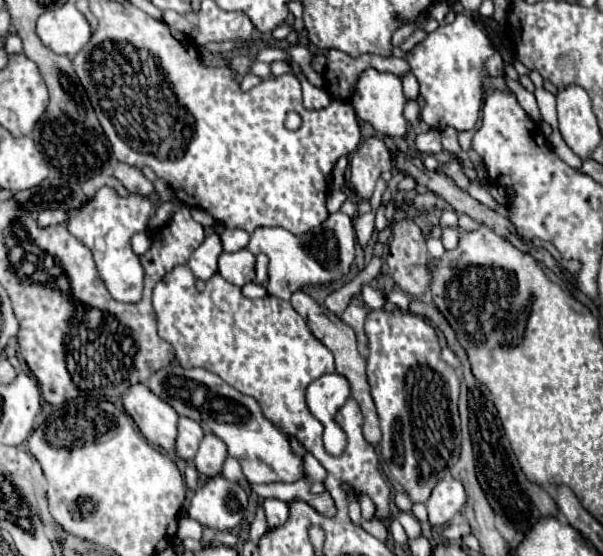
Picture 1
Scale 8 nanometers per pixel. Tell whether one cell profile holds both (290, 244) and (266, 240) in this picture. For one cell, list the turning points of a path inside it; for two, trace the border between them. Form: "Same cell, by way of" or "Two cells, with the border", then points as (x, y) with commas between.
Same cell, by way of (278, 239)

